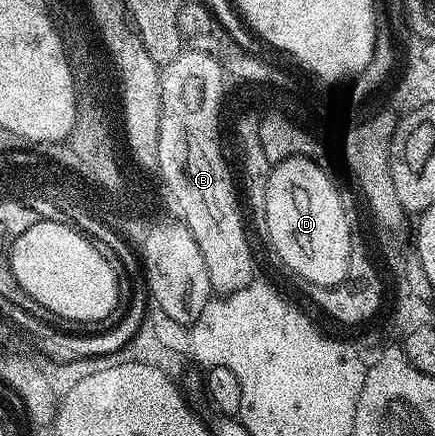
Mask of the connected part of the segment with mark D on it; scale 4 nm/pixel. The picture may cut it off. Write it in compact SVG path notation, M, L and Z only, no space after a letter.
M291 155L269 170L262 198L265 209L262 231L268 235L277 257L285 263L283 266L314 285L326 287L336 286L346 277L354 232L344 199L332 184L332 177L315 159Z

